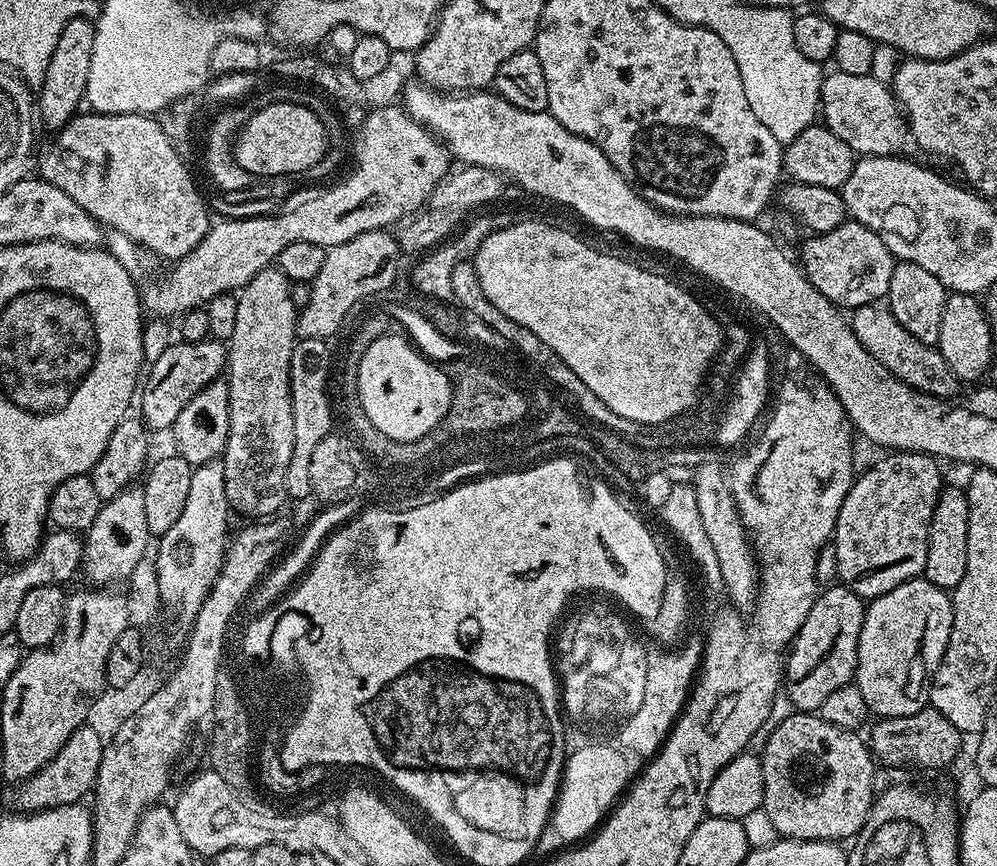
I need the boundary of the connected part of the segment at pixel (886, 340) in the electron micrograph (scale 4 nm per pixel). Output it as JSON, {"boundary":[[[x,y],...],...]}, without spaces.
{"boundary":[[[867,304],[864,308],[857,308],[851,313],[850,323],[852,332],[866,346],[866,350],[883,368],[887,368],[893,376],[899,380],[905,380],[912,388],[919,392],[925,392],[928,396],[939,396],[941,398],[952,398],[959,388],[962,388],[962,381],[956,377],[954,370],[942,358],[939,347],[930,343],[918,342],[909,334],[907,328],[900,324],[898,318],[892,316],[887,307]]]}

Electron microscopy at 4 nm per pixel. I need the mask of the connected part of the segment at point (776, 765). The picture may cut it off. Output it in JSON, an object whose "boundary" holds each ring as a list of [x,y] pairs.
{"boundary":[[[796,712],[768,732],[768,740],[759,753],[764,779],[763,815],[768,815],[777,837],[785,840],[831,840],[848,842],[866,822],[872,809],[877,761],[859,731],[830,726],[818,714]]]}

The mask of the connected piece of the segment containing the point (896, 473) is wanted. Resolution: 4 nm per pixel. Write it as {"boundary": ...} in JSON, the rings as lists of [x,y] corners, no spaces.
{"boundary":[[[893,451],[853,479],[834,533],[836,576],[843,587],[869,601],[923,573],[930,518],[942,487],[939,466],[937,457],[924,452]]]}

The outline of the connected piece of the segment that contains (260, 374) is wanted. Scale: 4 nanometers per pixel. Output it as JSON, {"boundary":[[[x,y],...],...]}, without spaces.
{"boundary":[[[269,266],[262,269],[258,274],[254,274],[245,288],[238,292],[238,318],[234,325],[232,339],[226,344],[226,379],[230,390],[230,434],[224,447],[222,463],[226,474],[226,498],[228,499],[229,509],[233,513],[241,512],[246,518],[268,518],[273,514],[279,513],[286,504],[286,493],[284,483],[286,482],[286,466],[290,466],[290,454],[294,454],[294,410],[292,409],[292,389],[290,388],[290,358],[298,339],[296,331],[296,317],[298,309],[290,298],[292,284],[280,273],[279,267]]]}

